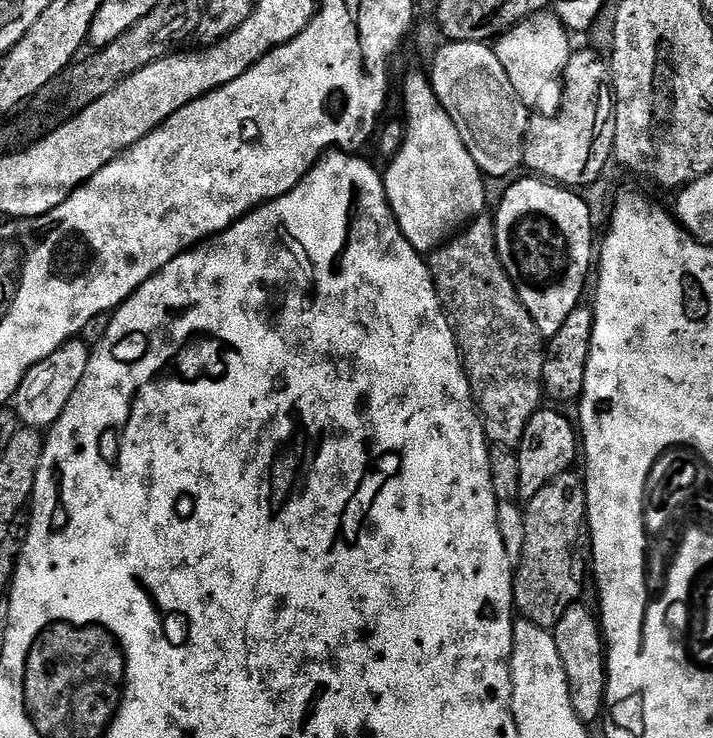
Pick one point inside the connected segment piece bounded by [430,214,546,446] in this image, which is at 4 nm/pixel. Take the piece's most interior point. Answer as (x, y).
(502, 349)

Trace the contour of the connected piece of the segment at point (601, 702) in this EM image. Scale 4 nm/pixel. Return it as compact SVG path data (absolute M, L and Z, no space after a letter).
M583 603L572 605L566 614L562 614L562 622L554 630L558 652L562 654L562 664L570 682L574 710L585 722L596 720L606 708L606 689L608 687L608 674L606 671L606 641L602 625L597 613L583 608Z

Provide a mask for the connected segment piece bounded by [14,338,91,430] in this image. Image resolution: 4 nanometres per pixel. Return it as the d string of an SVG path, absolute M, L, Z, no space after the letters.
M73 338L26 373L14 397L16 419L23 427L37 430L51 428L52 423L62 414L62 410L66 410L66 402L70 402L70 395L74 394L86 374L90 352L91 347L87 343L80 338Z

